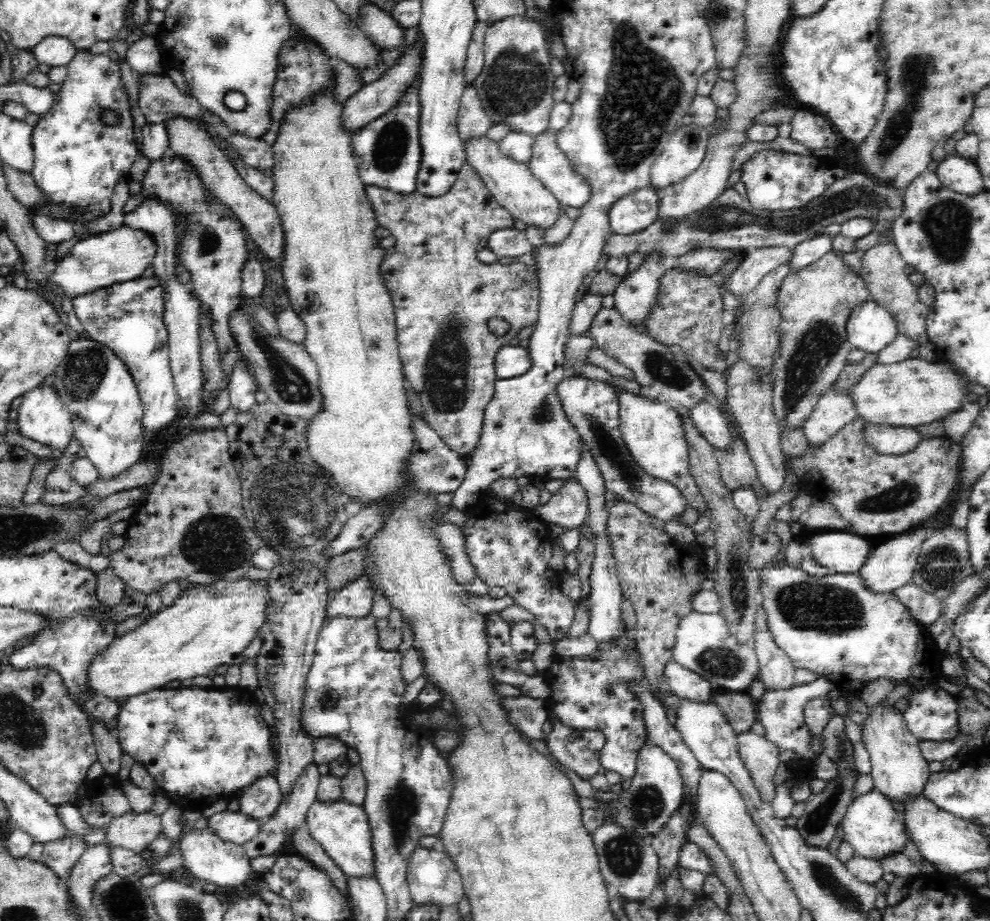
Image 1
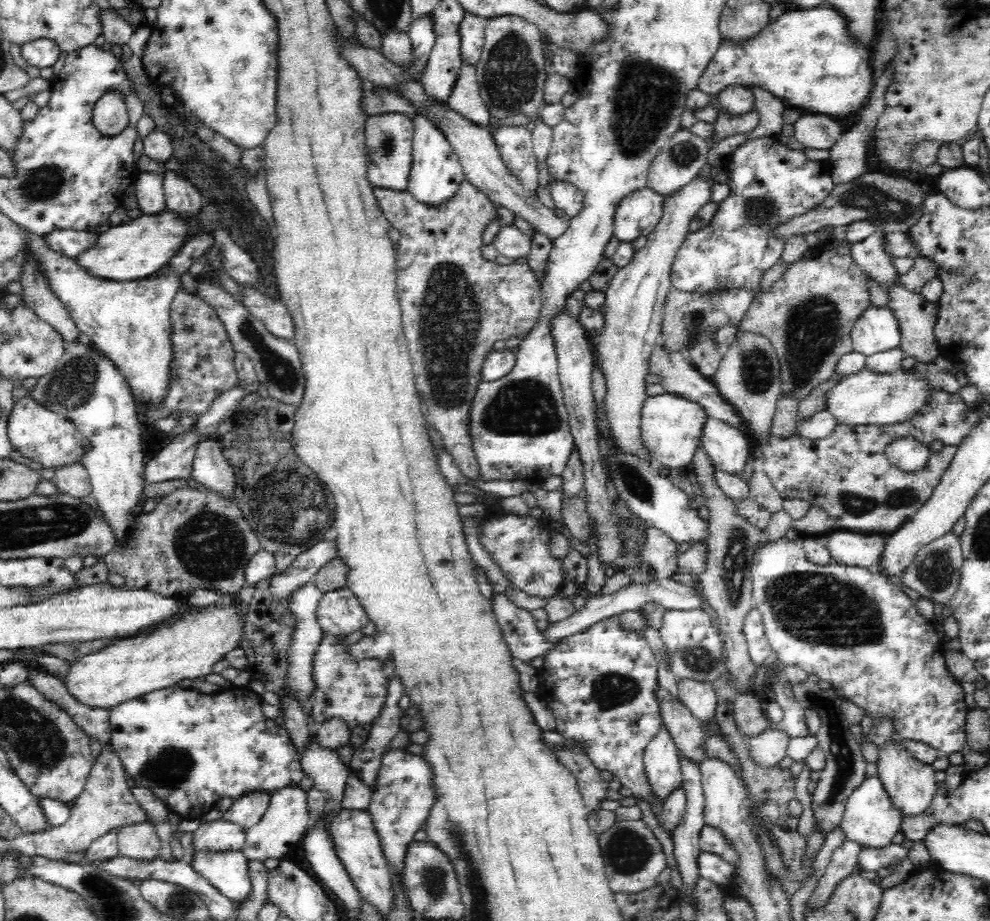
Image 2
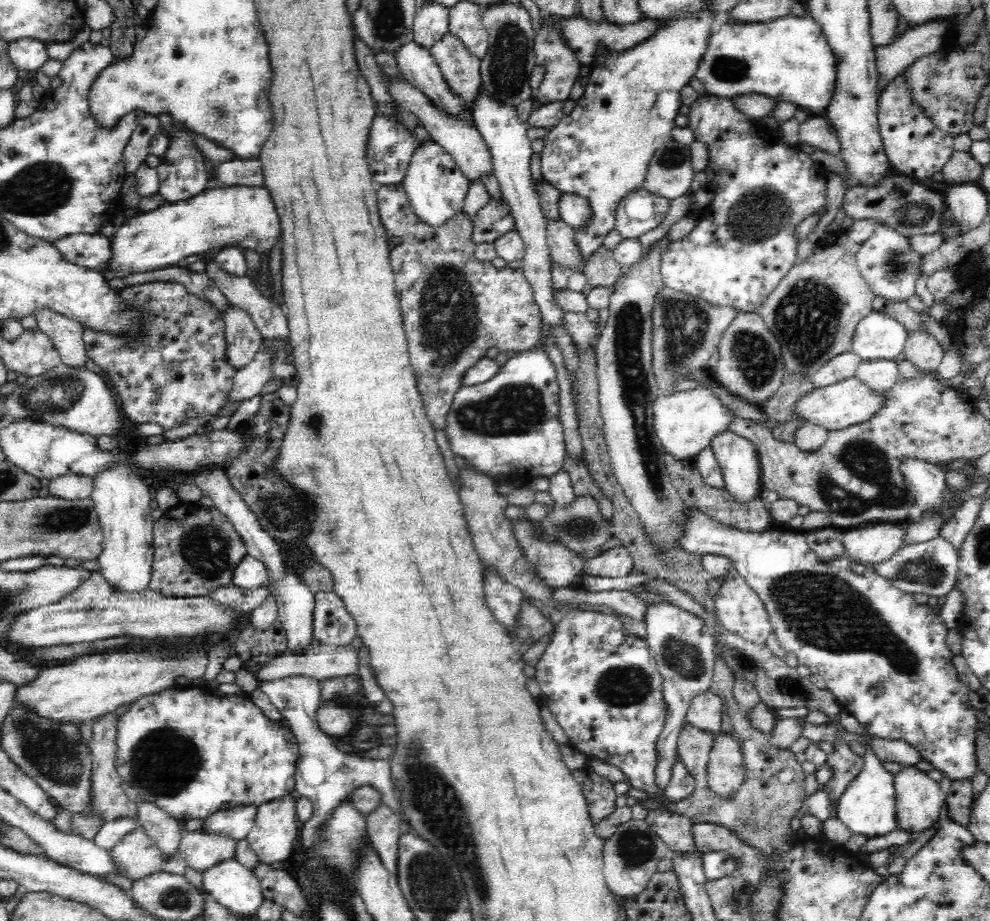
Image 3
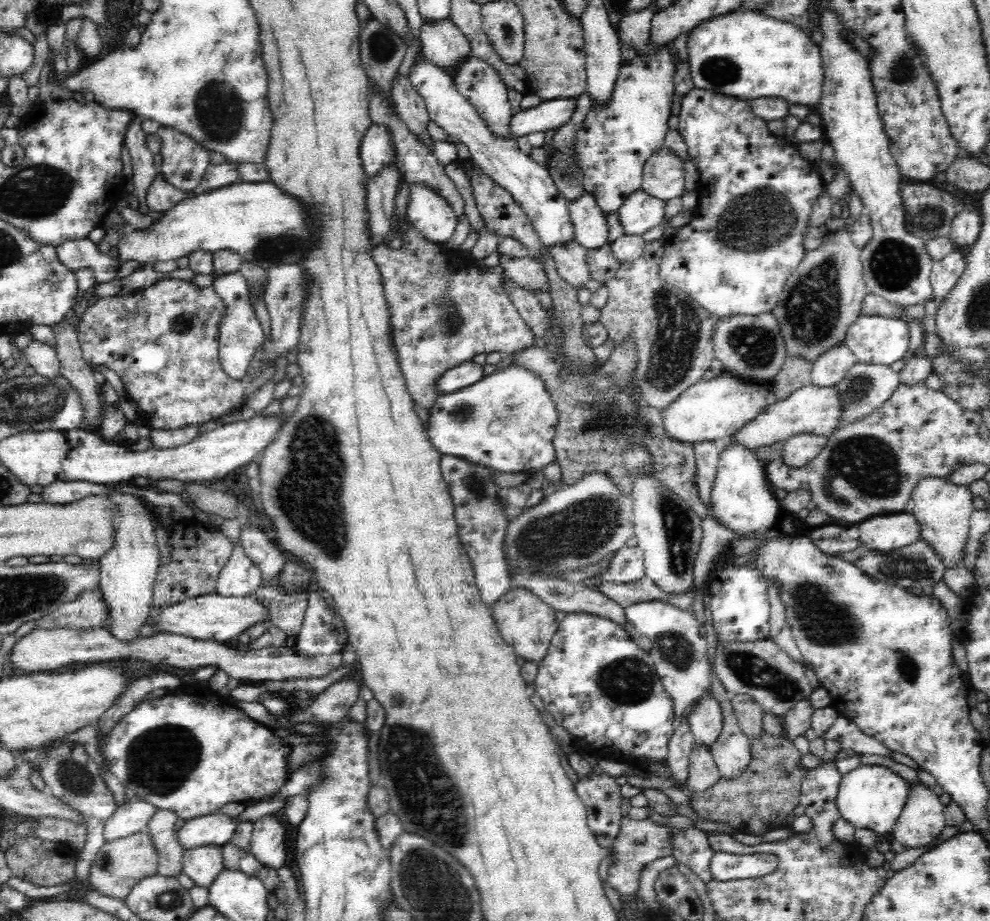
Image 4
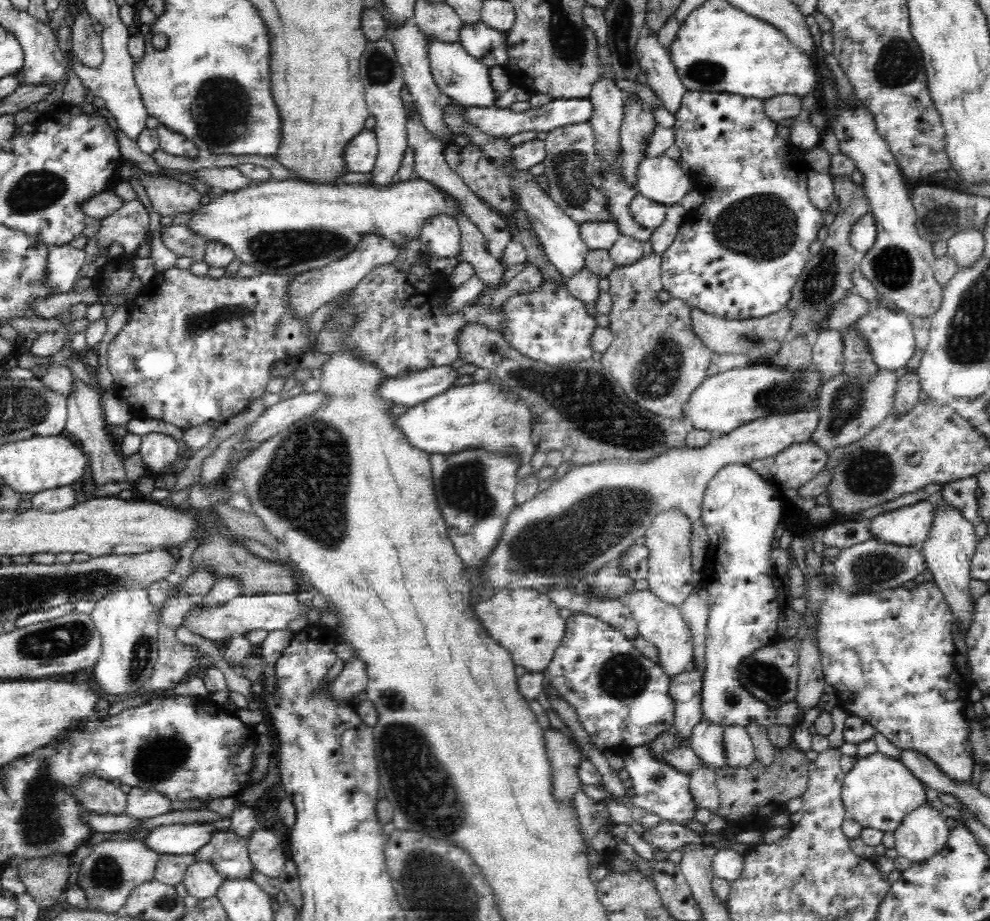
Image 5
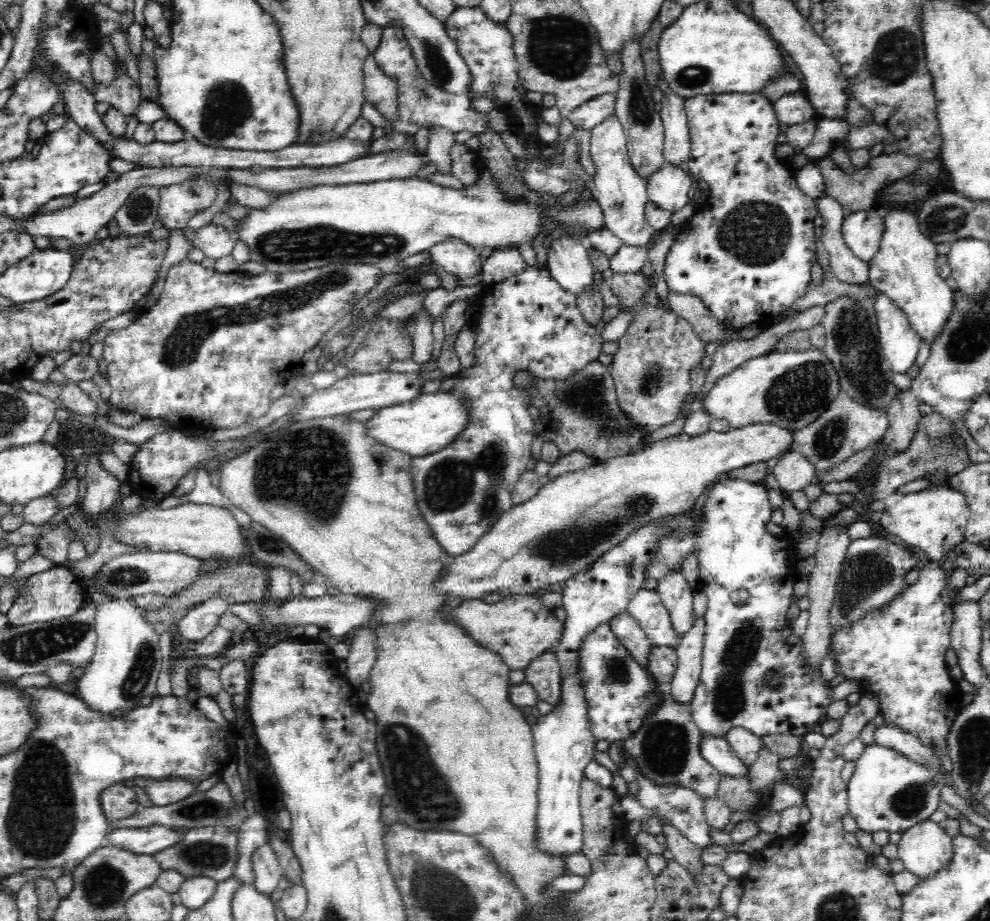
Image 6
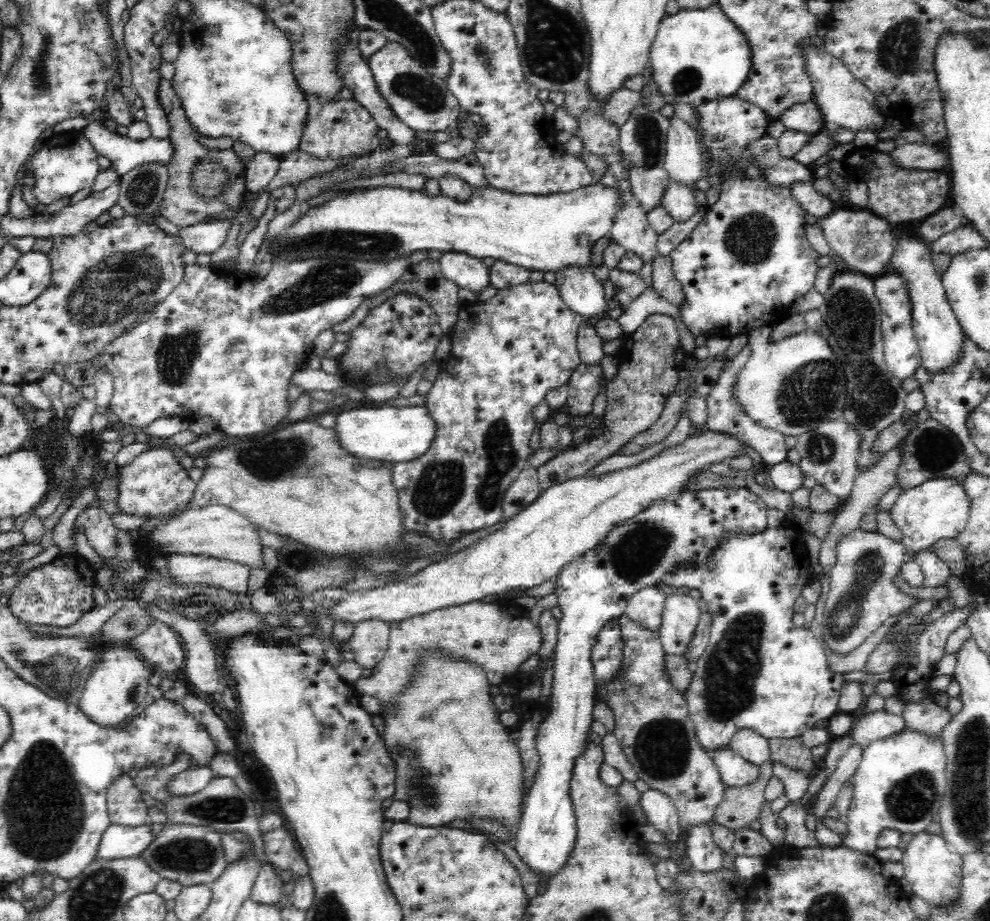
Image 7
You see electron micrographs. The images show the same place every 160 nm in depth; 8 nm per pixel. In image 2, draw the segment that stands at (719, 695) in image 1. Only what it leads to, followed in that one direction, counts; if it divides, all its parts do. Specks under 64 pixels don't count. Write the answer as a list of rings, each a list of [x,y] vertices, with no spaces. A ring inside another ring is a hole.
[[[738,696],[734,702],[736,725],[742,733],[752,737],[759,736],[770,728],[770,721],[765,717],[764,704],[754,696]]]

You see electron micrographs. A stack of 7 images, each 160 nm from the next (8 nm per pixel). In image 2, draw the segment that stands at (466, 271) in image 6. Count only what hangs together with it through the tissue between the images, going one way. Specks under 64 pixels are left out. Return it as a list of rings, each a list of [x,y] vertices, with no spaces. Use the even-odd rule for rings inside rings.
[[[417,114],[413,125],[412,162],[405,191],[421,204],[440,208],[457,195],[460,185],[466,181],[465,174],[445,134],[430,118],[426,118],[426,114]]]

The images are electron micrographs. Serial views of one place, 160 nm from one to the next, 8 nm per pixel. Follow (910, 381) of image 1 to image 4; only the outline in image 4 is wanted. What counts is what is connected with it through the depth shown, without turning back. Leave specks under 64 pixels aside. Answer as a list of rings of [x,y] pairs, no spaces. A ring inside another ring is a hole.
[[[810,384],[790,393],[784,400],[768,404],[763,413],[747,422],[726,441],[755,453],[759,448],[787,441],[791,436],[814,434],[828,438],[840,418],[842,401],[834,387],[820,388]]]

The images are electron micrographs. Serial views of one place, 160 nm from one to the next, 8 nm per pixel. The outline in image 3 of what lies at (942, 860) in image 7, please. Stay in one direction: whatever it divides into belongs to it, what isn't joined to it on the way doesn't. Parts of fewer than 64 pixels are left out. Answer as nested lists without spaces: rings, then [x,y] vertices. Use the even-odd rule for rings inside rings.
[[[906,767],[902,772],[894,774],[896,819],[897,829],[909,834],[919,834],[929,830],[938,823],[941,816],[941,808],[945,802],[945,795],[940,791],[936,783],[927,772],[916,770],[914,767]]]

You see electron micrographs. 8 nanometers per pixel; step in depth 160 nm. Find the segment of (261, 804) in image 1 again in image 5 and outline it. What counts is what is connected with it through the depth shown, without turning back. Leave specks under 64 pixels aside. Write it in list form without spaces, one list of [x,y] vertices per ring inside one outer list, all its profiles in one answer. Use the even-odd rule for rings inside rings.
[[[172,824],[150,829],[142,841],[159,855],[192,855],[214,832],[212,826],[204,824]]]

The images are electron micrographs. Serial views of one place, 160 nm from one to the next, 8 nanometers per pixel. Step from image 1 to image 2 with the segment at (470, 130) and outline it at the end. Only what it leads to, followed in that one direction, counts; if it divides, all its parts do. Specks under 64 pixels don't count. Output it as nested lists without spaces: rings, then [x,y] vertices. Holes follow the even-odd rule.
[[[462,60],[458,78],[446,102],[452,110],[473,122],[474,125],[488,127],[491,116],[479,91],[477,70],[474,64],[466,64]]]

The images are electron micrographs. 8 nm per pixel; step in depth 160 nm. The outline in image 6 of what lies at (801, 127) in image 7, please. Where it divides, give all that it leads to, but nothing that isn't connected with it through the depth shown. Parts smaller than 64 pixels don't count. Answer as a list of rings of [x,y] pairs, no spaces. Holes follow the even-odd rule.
[[[803,91],[786,93],[773,107],[779,122],[784,122],[788,127],[817,121],[819,118]]]

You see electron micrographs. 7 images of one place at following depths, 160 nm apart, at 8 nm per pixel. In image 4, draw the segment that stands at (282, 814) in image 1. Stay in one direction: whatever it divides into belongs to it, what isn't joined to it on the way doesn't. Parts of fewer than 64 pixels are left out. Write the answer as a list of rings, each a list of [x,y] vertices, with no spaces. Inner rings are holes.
[[[274,814],[254,822],[254,831],[249,851],[266,867],[278,870],[285,866],[286,844],[291,839],[291,830]]]

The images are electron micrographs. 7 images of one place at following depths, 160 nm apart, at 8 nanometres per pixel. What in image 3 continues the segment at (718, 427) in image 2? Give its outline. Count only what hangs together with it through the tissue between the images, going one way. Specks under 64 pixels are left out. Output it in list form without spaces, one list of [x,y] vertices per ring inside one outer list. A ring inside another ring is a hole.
[[[730,430],[716,434],[710,445],[720,465],[724,490],[740,505],[761,498],[764,488],[755,446]]]

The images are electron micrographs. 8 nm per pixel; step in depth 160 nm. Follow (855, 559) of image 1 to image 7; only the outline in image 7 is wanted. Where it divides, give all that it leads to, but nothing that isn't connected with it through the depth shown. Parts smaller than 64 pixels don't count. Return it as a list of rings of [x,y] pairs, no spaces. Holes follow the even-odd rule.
[[[960,476],[927,480],[920,486],[902,491],[889,510],[894,524],[903,534],[905,554],[902,565],[912,563],[918,550],[930,549],[940,538],[954,539],[958,536],[967,524],[970,503],[964,491],[964,477]]]

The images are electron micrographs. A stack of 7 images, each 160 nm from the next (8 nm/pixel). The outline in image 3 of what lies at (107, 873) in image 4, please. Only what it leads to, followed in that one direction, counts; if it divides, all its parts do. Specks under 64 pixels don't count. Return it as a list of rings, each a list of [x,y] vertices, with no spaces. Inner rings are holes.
[[[142,827],[128,833],[110,850],[114,871],[132,882],[163,870],[164,856]]]

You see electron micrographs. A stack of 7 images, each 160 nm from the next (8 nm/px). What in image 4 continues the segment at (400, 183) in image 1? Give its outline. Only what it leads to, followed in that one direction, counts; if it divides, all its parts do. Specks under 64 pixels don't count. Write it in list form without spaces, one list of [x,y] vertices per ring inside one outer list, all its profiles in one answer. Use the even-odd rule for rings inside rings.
[[[371,123],[360,140],[358,155],[367,178],[373,177],[390,160],[396,160],[393,139],[386,125]]]

